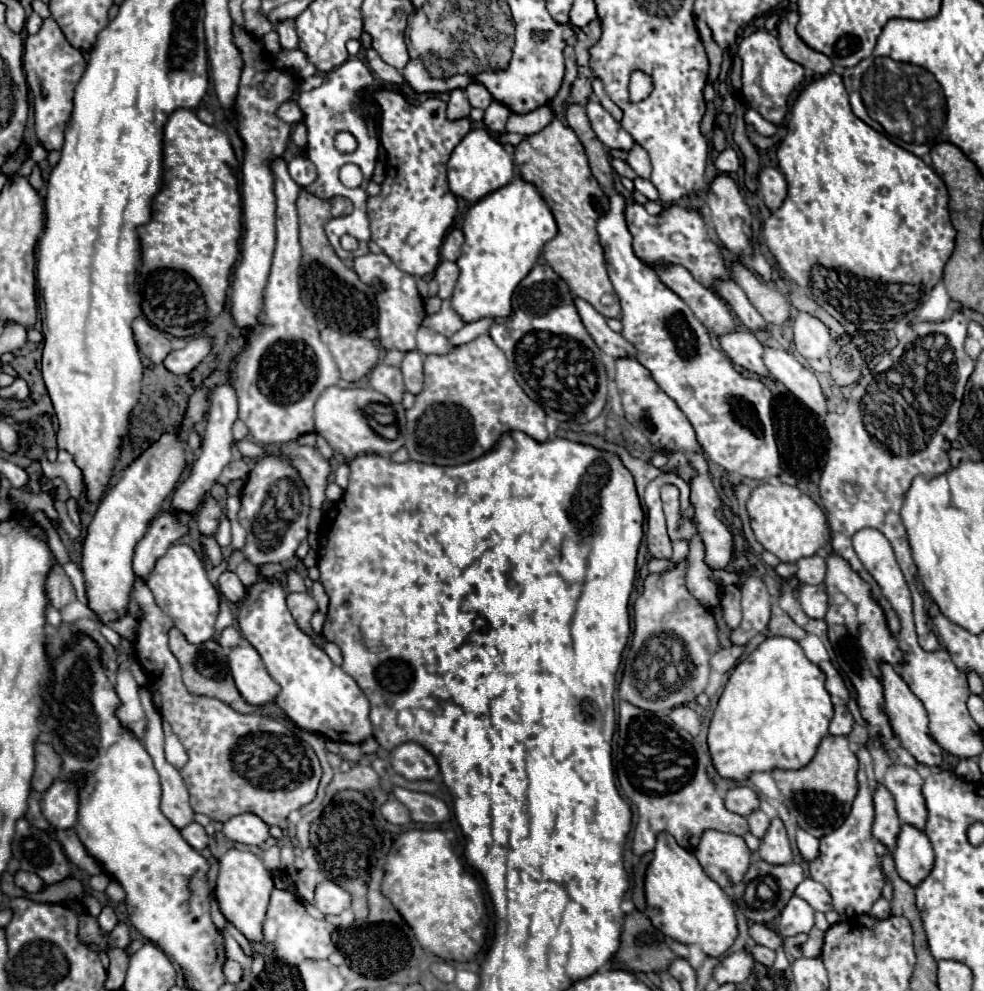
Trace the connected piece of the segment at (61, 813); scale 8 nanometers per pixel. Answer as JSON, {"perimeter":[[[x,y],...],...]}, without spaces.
{"perimeter":[[[57,780],[41,800],[41,812],[51,824],[51,830],[69,830],[77,822],[77,784]]]}

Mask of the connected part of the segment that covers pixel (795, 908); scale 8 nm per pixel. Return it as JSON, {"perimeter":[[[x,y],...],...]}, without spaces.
{"perimeter":[[[793,896],[785,910],[781,912],[781,920],[777,922],[777,932],[781,936],[781,940],[789,938],[789,936],[795,936],[799,932],[809,932],[813,928],[813,908],[803,900],[803,898],[797,898]]]}

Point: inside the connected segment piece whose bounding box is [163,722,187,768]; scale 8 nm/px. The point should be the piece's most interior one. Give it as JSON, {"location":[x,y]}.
{"location":[176,755]}

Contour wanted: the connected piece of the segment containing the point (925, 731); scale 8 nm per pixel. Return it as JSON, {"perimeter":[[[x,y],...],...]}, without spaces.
{"perimeter":[[[883,662],[881,666],[881,684],[883,684],[883,710],[889,718],[889,724],[893,728],[893,734],[899,738],[901,746],[905,750],[909,750],[909,754],[925,764],[925,766],[939,766],[943,762],[943,750],[941,746],[933,740],[933,736],[929,734],[929,728],[927,728],[927,712],[925,712],[925,706],[921,704],[921,700],[917,700],[917,696],[913,696],[913,692],[909,692],[909,686],[905,684],[905,680],[901,680],[901,676],[897,674],[897,670]]]}

